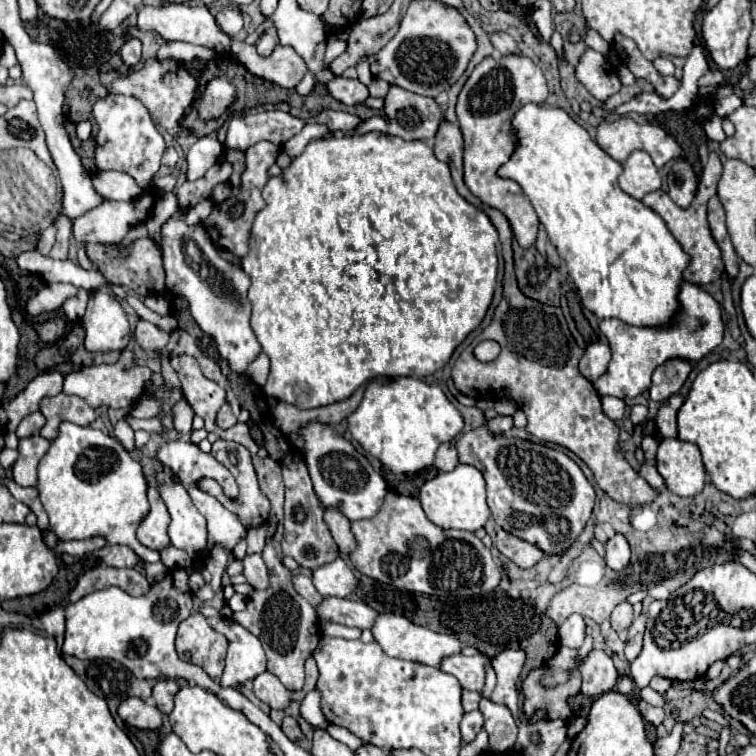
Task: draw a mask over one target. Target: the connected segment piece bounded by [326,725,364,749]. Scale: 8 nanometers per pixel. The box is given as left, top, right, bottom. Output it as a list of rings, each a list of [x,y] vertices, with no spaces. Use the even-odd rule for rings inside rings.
[[[328,725],[326,727],[326,731],[334,737],[334,739],[338,739],[338,741],[342,741],[344,745],[348,745],[350,749],[356,749],[356,747],[360,747],[360,745],[364,745],[362,741],[358,741],[348,729],[344,729],[344,727],[338,727],[338,725]]]

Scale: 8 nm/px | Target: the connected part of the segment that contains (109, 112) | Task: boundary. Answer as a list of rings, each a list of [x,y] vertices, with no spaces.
[[[110,93],[108,97],[94,103],[94,119],[98,125],[96,167],[128,173],[142,189],[148,189],[150,181],[160,169],[160,157],[166,149],[166,143],[152,123],[146,105],[136,97]]]

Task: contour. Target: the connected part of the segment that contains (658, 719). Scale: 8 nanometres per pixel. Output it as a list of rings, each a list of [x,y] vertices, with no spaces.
[[[640,701],[640,703],[638,703],[638,709],[640,709],[642,717],[644,717],[646,721],[650,721],[652,725],[660,725],[660,723],[664,721],[664,709],[660,709],[660,707],[652,707],[652,705],[648,705],[646,701]]]

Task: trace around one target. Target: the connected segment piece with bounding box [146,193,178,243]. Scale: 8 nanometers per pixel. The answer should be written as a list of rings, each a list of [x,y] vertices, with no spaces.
[[[164,193],[154,209],[152,209],[152,217],[146,221],[146,227],[148,227],[148,233],[150,237],[158,243],[160,241],[160,227],[166,223],[168,217],[172,217],[174,213],[178,211],[178,205],[176,205],[176,195],[174,193]]]

